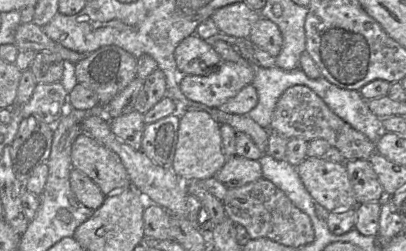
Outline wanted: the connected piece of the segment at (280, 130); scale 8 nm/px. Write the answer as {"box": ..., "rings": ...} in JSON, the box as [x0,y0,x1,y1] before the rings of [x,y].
{"box":[270,85,377,161],"rings":[[[304,85],[292,86],[280,96],[272,114],[270,132],[276,132],[288,140],[300,138],[310,142],[323,139],[335,147],[346,161],[368,160],[377,153],[374,142],[333,113],[314,91]]]}

